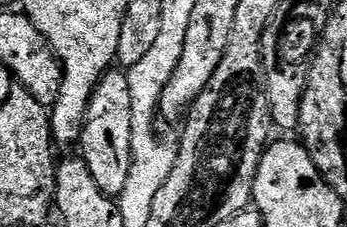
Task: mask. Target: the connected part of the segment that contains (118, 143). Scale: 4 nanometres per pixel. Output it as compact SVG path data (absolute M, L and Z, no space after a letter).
M121 68L107 69L98 80L90 105L86 108L86 121L82 124L80 148L82 148L80 156L86 162L88 171L92 171L92 179L96 179L96 187L100 187L100 191L104 191L111 199L121 198L124 187L128 183L132 163L132 91L128 87L128 76Z

